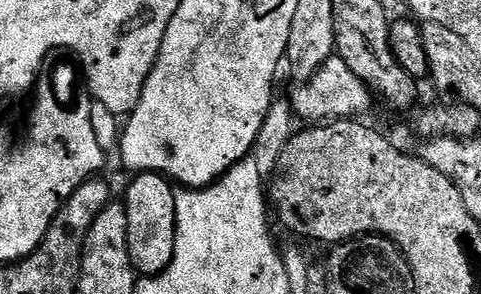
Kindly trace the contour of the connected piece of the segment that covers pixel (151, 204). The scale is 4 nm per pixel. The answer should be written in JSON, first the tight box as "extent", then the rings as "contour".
{"extent":[123,173,177,278],"contour":[[[138,173],[132,179],[134,181],[126,187],[125,198],[123,198],[127,211],[129,258],[134,270],[142,278],[157,277],[171,264],[175,255],[177,193],[169,178],[161,176],[160,173]]]}

